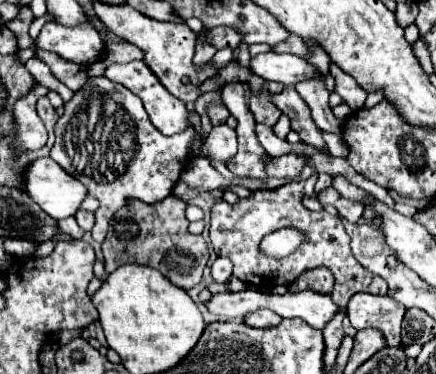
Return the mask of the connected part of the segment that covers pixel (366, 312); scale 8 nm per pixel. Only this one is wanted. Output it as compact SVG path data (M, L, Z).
M355 294L347 306L347 316L355 330L377 328L385 336L385 346L401 344L401 320L405 306L391 296Z

